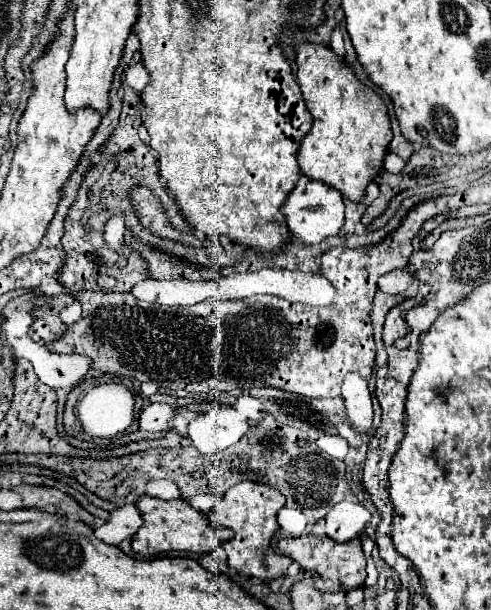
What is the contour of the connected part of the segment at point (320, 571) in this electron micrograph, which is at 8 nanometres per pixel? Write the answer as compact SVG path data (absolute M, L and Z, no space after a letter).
M308 534L308 536L298 536L298 538L280 538L278 548L282 554L290 556L306 572L310 572L316 588L322 592L340 592L340 590L348 592L348 590L360 588L366 580L366 558L362 552L360 538L338 544L338 542L330 540L328 536Z

